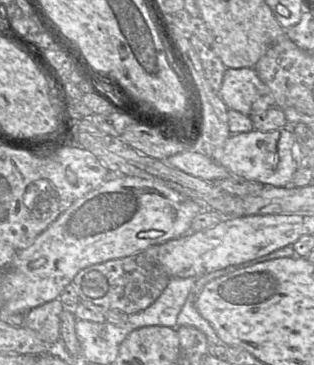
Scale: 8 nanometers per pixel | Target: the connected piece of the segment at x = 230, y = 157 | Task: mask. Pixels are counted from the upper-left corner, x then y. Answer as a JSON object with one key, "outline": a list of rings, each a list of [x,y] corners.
{"outline":[[[287,126],[267,132],[254,128],[249,132],[231,134],[223,146],[222,157],[217,163],[229,170],[232,175],[264,185],[285,187],[291,185],[297,169],[296,140],[290,127]]]}

